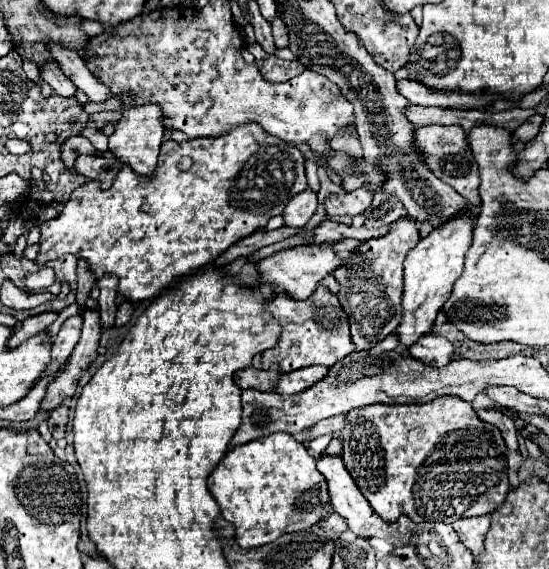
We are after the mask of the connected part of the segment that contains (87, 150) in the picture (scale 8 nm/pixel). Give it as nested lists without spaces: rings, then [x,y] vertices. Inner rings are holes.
[[[71,136],[69,140],[65,140],[65,144],[61,148],[61,158],[63,158],[63,164],[67,168],[75,166],[75,158],[79,154],[95,154],[93,144],[83,136]]]

